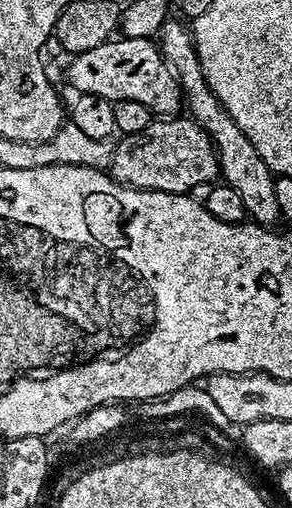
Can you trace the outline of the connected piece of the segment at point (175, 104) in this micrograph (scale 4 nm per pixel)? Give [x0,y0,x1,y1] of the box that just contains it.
[67,36,185,115]

